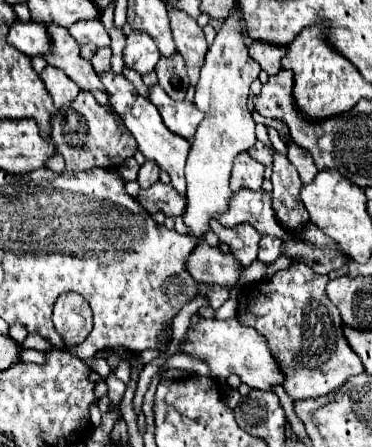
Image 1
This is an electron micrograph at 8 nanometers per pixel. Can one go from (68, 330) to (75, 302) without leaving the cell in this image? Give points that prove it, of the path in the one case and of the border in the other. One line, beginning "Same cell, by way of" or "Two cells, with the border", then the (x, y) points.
Same cell, by way of (68, 315)

